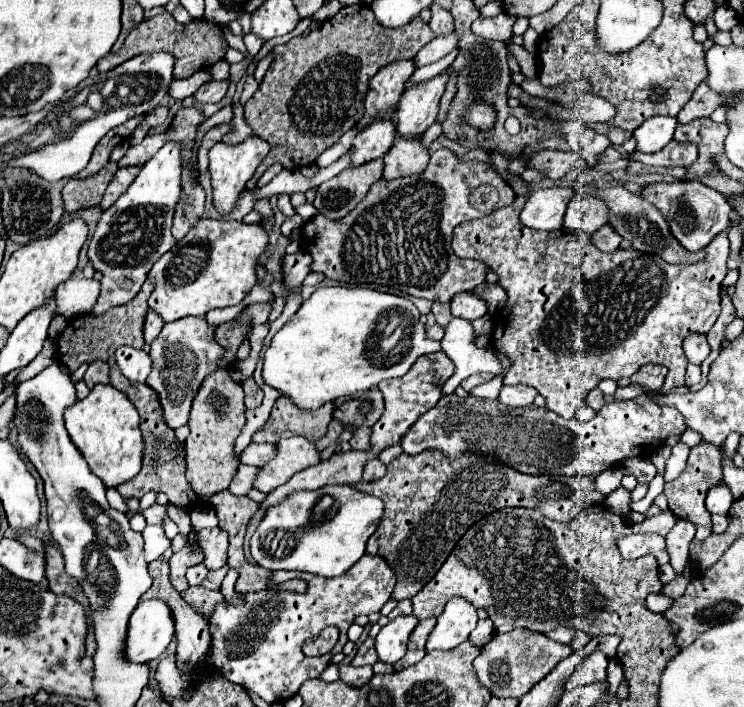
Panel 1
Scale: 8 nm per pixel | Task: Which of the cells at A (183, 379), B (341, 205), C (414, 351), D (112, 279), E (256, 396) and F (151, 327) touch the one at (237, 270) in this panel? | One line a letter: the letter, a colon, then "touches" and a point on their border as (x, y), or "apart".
A: touches (184, 317)
B: apart
C: apart
D: touches (160, 257)
E: apart
F: touches (157, 315)

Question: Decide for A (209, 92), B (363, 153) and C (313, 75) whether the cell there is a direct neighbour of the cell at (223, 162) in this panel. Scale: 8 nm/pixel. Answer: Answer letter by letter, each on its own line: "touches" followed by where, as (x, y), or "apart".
A: apart
B: apart
C: touches (261, 159)

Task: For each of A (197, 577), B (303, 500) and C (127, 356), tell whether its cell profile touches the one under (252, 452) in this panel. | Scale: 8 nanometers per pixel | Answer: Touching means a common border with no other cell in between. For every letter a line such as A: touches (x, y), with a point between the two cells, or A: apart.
A: apart
B: apart
C: apart

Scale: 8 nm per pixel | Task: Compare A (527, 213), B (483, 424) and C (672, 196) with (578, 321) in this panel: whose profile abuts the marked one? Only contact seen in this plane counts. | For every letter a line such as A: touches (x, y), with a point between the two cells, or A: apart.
A: touches (529, 227)
B: touches (558, 414)
C: touches (714, 238)

